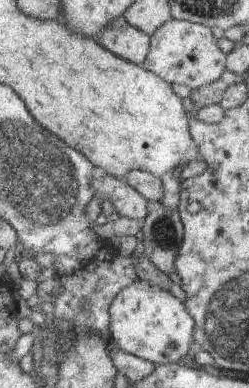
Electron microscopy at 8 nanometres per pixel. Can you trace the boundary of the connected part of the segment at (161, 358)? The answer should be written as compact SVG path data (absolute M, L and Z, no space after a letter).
M137 280L125 287L111 305L111 338L118 348L156 366L188 361L197 349L195 321L183 301L173 293Z

